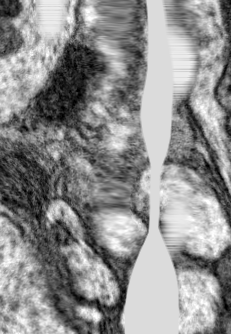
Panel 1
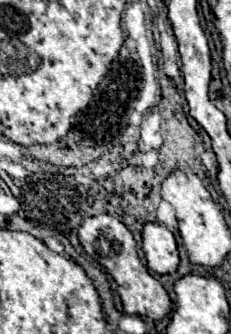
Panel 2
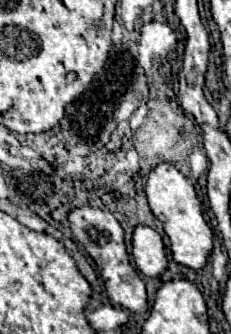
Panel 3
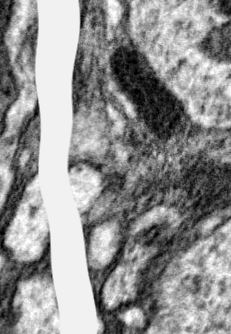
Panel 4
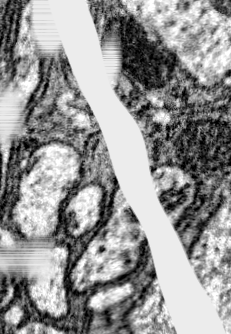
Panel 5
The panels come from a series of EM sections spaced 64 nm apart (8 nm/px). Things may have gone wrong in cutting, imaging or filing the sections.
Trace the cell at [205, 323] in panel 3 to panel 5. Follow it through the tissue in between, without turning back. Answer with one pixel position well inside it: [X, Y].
[46, 283]

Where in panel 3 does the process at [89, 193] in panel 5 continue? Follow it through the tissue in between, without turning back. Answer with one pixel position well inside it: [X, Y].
[149, 251]

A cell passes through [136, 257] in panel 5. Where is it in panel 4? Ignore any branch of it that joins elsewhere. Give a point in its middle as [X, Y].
[153, 229]

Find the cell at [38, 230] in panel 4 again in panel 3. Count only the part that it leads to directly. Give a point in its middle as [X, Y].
[171, 194]

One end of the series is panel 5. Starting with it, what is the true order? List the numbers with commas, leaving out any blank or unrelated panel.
5, 1, 2, 4, 3

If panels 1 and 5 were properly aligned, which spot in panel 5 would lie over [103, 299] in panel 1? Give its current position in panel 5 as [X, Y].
[87, 284]

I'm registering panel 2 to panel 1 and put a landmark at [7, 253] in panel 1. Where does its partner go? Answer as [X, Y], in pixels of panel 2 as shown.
[42, 271]

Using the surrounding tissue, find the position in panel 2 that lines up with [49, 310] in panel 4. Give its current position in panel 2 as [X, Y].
[189, 317]

